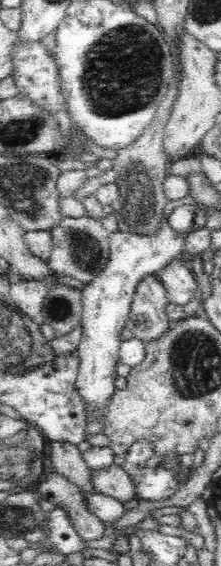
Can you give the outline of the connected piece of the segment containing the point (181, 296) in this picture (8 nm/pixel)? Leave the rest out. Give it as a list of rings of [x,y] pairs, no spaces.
[[[171,260],[159,271],[159,278],[167,290],[168,303],[183,306],[199,296],[196,275],[189,260]]]

